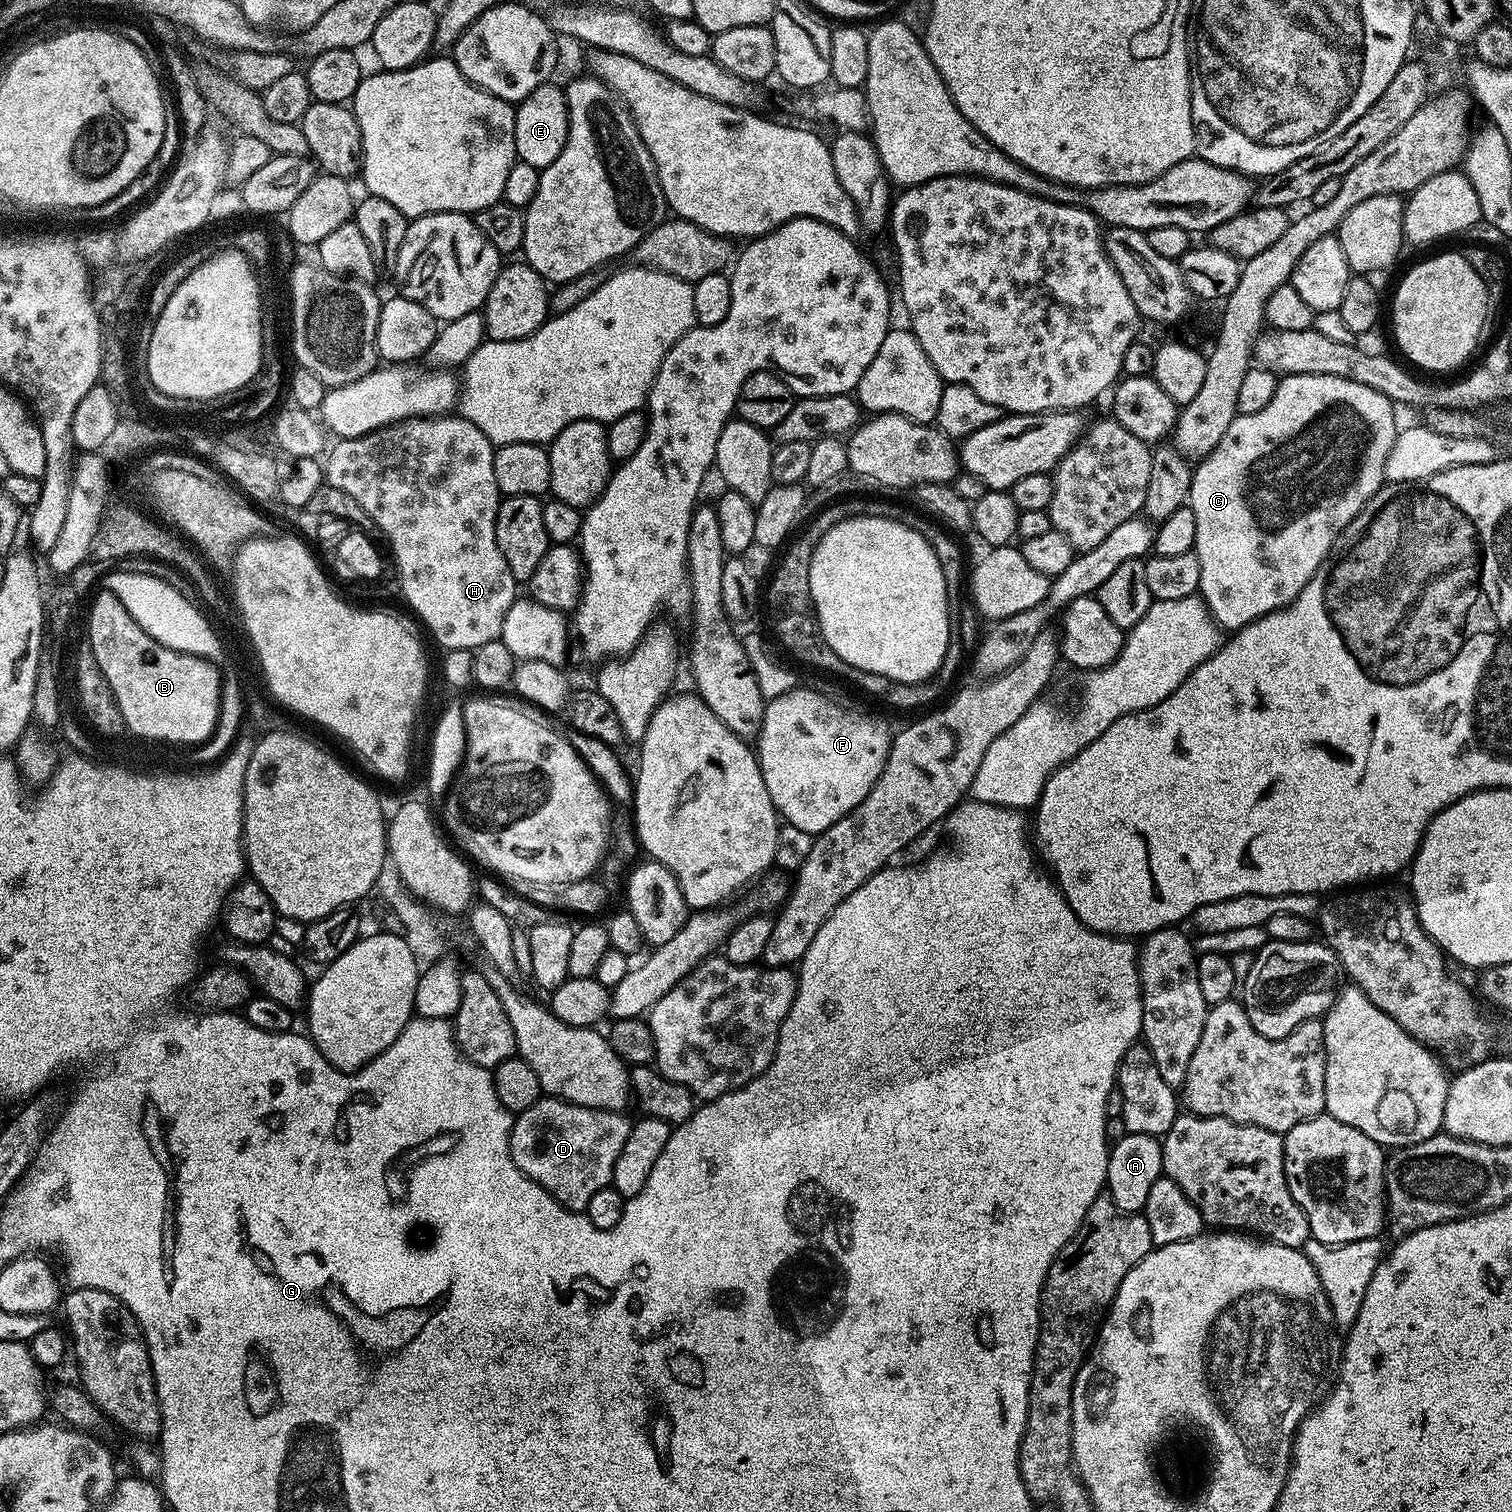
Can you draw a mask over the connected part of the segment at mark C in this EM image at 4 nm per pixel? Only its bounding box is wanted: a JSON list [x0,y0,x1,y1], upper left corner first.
[1187,374,1398,630]

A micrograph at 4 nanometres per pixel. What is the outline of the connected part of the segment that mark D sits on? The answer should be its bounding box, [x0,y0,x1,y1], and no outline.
[510,1098,633,1212]

